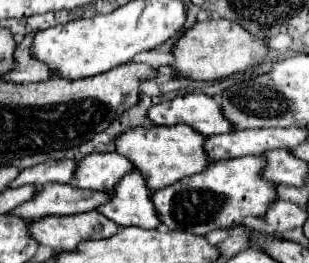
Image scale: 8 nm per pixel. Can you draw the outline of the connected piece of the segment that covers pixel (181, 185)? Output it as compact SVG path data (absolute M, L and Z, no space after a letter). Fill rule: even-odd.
M243 156L231 160L217 160L203 172L187 176L167 188L153 190L151 200L157 210L157 218L169 230L183 230L191 234L207 234L217 228L239 224L247 216L261 216L275 200L275 184L261 176L265 166L263 156Z

